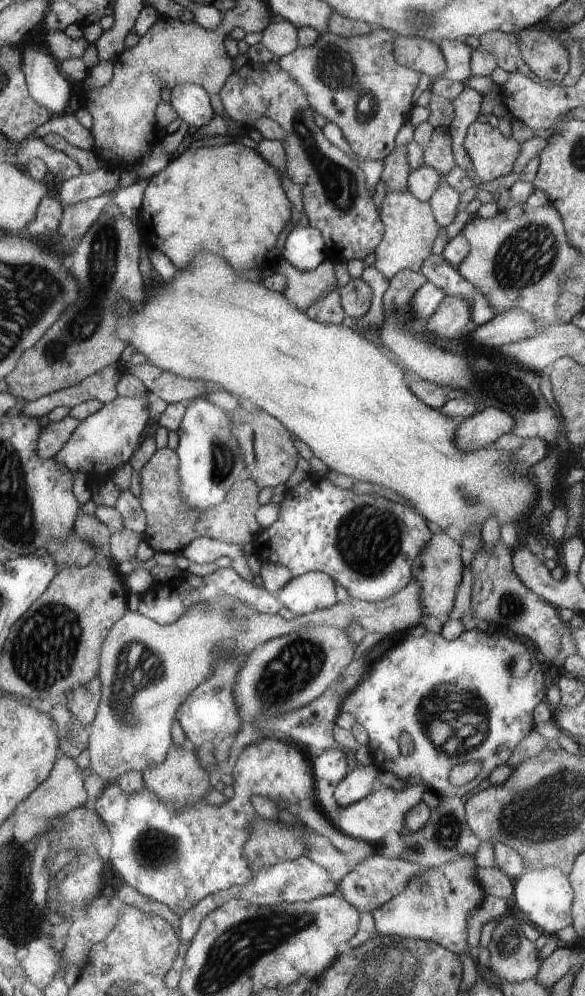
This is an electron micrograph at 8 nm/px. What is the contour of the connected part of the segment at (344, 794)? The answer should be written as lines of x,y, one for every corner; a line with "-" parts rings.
369,764
369,766
357,766
353,772
345,774
337,788
333,790
333,800
335,806
349,806
361,798
365,798
367,794
373,792
373,788
377,788
377,774
379,770

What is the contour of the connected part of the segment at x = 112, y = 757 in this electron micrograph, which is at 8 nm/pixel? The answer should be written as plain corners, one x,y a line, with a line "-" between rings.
411,578
411,582
403,590
399,590
399,594
393,594
391,598
387,598
383,602
361,602
357,598
347,598
345,602
335,602
329,608
315,610
305,616
295,616
293,620
283,620
279,616
261,614
261,612
253,610
251,606
247,606
245,602
239,602
229,596
221,596
215,602
195,604
181,618
177,618
175,622
171,622
167,626
159,626
157,622
149,620
147,616
127,610
127,614
123,614
123,618
119,618
119,622
115,622
115,626
109,630
109,634
101,646
101,666
99,666
99,676
97,676
101,682
101,702
99,702
95,718
89,726
89,746
87,746
89,768
87,768
87,772
101,776
105,780
105,784
113,784
125,772
135,770
135,772
143,774
143,770
147,766
159,764
165,758
169,746
173,746
169,730
173,726
173,720
177,718
177,710
187,702
187,698
193,690
197,690
203,682
207,682
207,678
215,672
219,662
233,660
237,656
249,656
253,650
257,650
265,642
303,632
311,626
325,626
325,628
335,628
341,632
347,632
349,624
357,622
363,630
367,630
367,634
375,632
385,638
395,638
395,636
399,638
399,636
407,634
411,628
415,628
419,624
419,620
423,618
423,606
419,604
419,592
421,592
419,584
415,582
415,578

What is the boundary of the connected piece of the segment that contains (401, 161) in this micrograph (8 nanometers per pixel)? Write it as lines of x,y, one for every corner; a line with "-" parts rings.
395,146
393,154
383,158
383,172
381,180
387,186
387,192
407,192
407,178
411,176
411,168
405,160
405,146

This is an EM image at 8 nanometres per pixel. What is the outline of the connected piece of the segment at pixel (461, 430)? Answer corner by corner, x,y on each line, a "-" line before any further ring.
481,408
477,414
465,418
457,424
455,444
463,452
483,450
495,444
505,434
511,434
515,428
515,418
499,408

